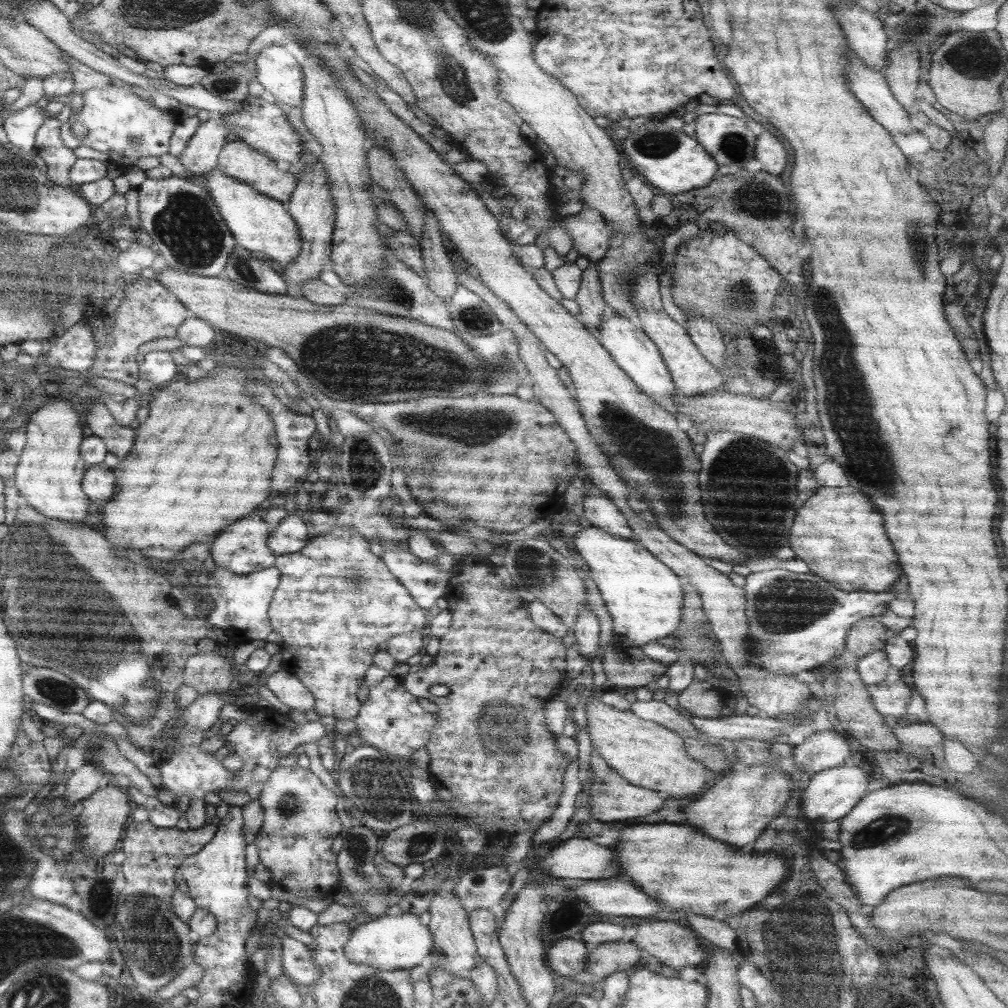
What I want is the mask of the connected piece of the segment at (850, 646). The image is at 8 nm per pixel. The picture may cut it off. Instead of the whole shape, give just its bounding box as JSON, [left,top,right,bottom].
[845,618,891,659]

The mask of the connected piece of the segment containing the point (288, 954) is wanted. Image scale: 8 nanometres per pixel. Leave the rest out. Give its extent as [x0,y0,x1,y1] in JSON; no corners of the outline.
[282,938,318,984]

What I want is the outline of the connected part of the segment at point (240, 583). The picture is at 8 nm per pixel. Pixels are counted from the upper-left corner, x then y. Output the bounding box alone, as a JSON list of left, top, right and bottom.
[207,566,281,645]

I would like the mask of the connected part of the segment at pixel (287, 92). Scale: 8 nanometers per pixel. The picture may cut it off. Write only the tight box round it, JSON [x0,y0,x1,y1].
[255,44,304,114]

